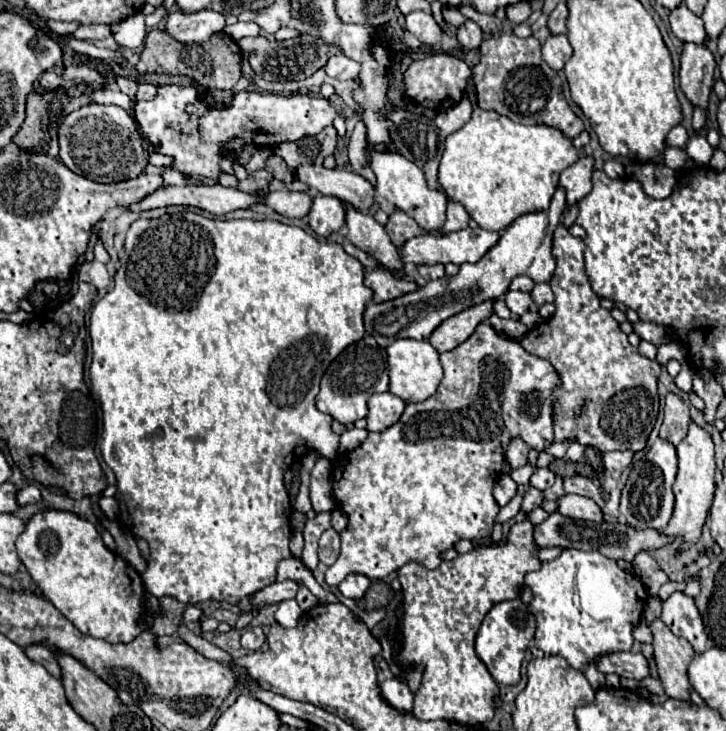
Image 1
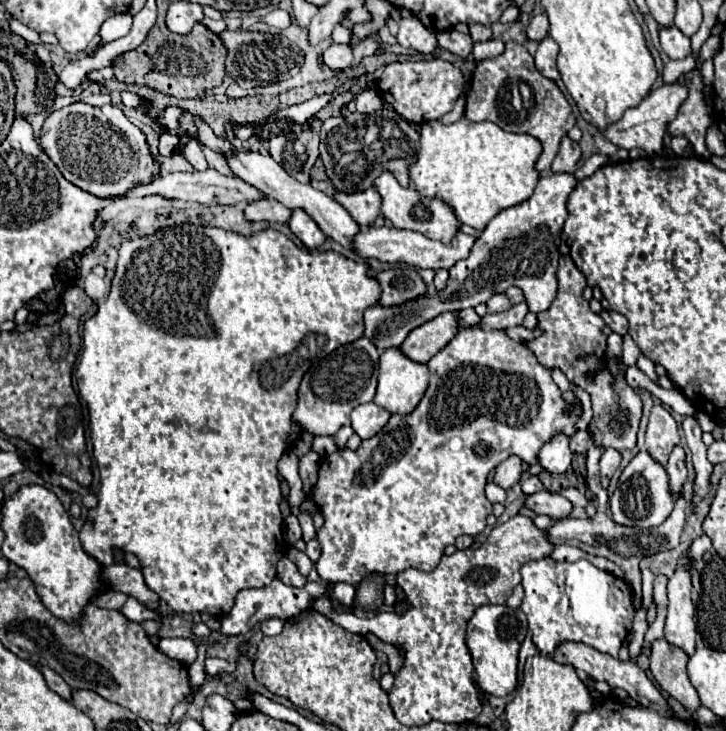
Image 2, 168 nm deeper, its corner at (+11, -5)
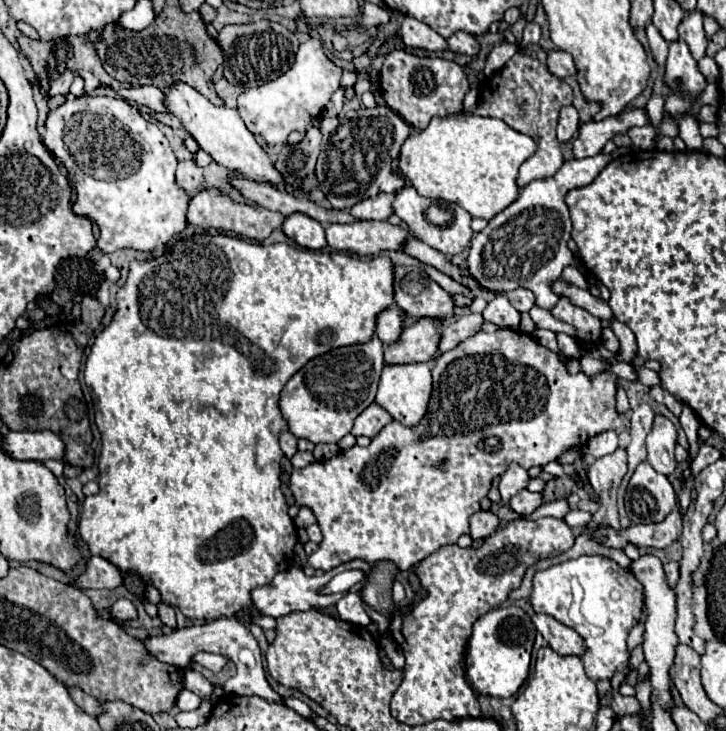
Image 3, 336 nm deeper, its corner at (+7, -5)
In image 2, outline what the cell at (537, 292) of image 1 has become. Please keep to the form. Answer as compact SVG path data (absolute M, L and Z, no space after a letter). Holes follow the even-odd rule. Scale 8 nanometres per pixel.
M523 301L523 303L513 305L513 307L511 307L509 311L505 311L505 313L497 313L497 315L485 315L477 327L485 329L485 331L491 331L491 329L505 331L505 329L511 329L511 327L521 325L525 315L527 315L527 303Z

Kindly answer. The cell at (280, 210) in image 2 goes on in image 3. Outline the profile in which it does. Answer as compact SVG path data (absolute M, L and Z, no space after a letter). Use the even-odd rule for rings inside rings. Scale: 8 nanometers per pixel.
M205 189L193 195L189 201L189 209L187 209L187 223L191 223L193 227L217 229L221 233L233 233L233 235L241 235L253 241L263 241L265 237L271 235L273 229L279 229L283 221L285 217L277 215L277 211L269 211L263 207L245 205L245 203L235 203L229 195L225 195L219 189Z

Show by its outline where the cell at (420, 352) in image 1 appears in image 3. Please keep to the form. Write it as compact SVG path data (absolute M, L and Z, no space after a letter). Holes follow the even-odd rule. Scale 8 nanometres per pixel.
M413 363L413 365L385 365L377 389L375 403L383 407L395 421L413 427L417 425L423 415L427 413L427 405L431 399L431 369L427 363Z

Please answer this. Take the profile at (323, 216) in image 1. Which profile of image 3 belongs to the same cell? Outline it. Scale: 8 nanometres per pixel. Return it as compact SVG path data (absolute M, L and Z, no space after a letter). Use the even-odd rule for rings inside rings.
M289 215L281 229L289 239L293 239L297 245L305 249L319 251L327 247L323 225L317 223L315 219L309 219L307 215Z

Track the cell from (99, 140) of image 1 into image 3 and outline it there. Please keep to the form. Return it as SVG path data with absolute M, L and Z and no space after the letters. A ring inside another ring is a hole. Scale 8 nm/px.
M83 95L65 101L61 107L49 111L45 129L47 131L43 135L43 145L65 165L75 185L77 199L73 203L73 211L99 225L101 233L97 239L97 247L101 251L113 253L117 249L129 247L141 253L151 253L157 247L169 243L187 227L185 207L189 203L189 195L175 181L177 157L159 127L143 119L133 105L123 99Z

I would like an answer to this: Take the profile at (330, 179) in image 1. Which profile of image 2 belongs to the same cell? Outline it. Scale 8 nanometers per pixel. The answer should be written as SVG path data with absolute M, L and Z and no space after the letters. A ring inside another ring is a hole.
M335 189L333 197L339 205L343 205L349 211L349 215L363 229L367 229L375 221L375 217L381 213L381 197L377 195L375 189L365 189L357 193L341 193Z

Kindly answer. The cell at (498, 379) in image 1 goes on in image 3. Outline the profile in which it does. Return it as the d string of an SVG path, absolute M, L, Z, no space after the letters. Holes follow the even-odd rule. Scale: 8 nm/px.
M497 329L493 333L475 333L469 339L465 339L463 343L459 343L453 351L447 351L445 355L439 355L435 359L433 365L433 395L429 401L429 409L427 415L423 417L423 421L417 427L405 427L397 421L391 421L389 425L385 425L381 429L381 433L377 437L373 437L373 441L367 447L351 447L347 451L341 451L337 457L327 459L327 461L315 461L303 469L293 469L291 479L289 479L289 489L295 497L295 503L301 507L309 507L315 513L317 525L321 527L323 533L323 543L319 545L319 549L315 553L311 553L307 557L305 563L299 561L301 567L309 565L313 569L321 569L321 571L331 571L333 567L353 561L353 559L365 559L369 563L381 561L381 559L389 559L393 561L401 571L409 569L411 565L423 561L425 557L429 557L433 551L437 551L443 545L453 545L457 543L457 539L463 533L469 533L469 517L479 511L479 499L483 499L491 487L491 481L499 475L503 475L507 471L509 463L519 463L523 469L529 469L533 465L547 465L549 461L559 459L567 449L583 449L587 445L587 441L603 431L615 429L617 433L621 431L629 431L629 417L623 413L617 413L615 407L615 393L617 393L617 377L611 371L601 371L595 377L587 377L583 371L571 375L565 367L565 359L563 355L549 351L547 347L543 347L541 343L537 343L533 339L533 335L529 333L515 333L515 329Z

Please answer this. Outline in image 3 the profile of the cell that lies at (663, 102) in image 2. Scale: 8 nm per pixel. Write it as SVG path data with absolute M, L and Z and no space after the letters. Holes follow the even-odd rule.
M633 109L629 113L621 113L619 117L607 117L599 123L583 123L579 127L579 135L573 141L573 159L583 159L583 157L591 157L597 155L605 143L617 135L617 133L625 133L629 127L633 125L647 125L647 117L643 109Z

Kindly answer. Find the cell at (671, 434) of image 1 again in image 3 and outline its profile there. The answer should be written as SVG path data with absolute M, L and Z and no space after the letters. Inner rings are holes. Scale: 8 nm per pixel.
M655 415L653 429L647 435L647 461L657 473L671 475L677 467L677 461L673 457L673 449L677 443L677 429L675 425L663 417Z

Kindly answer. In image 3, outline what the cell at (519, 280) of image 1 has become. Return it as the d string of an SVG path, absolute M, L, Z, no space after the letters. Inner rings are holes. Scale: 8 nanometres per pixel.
M513 289L505 293L507 299L513 303L513 307L517 307L517 311L525 313L535 305L535 295L529 289Z

